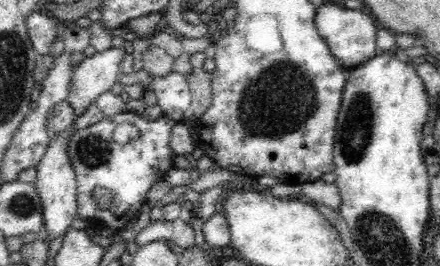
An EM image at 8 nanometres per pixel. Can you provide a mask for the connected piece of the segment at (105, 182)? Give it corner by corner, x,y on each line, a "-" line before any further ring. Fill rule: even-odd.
123,112
114,116
105,115
99,122
91,124
83,129
75,132
71,136
68,152
70,153
71,163
74,164
76,181
76,199
78,202
77,216
87,220
96,220
99,225
111,227
120,230
127,225
131,219
139,212
139,208
147,201
147,195
154,184
164,180
167,172
173,168
173,160
177,156
170,147
171,132
175,128
175,124
179,122
168,117
157,118
157,120
147,120
129,112
-
122,122
131,122
139,128
139,138
135,138
133,142
127,144
119,144
113,140
113,131
116,126
-
93,188
106,188
112,192
112,201
106,209
99,209
99,205
93,199

